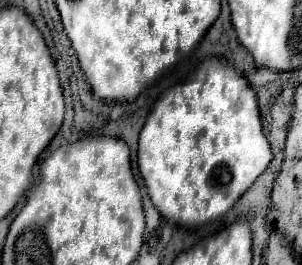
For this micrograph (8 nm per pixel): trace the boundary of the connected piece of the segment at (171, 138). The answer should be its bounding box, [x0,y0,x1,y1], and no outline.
[138,57,272,227]

